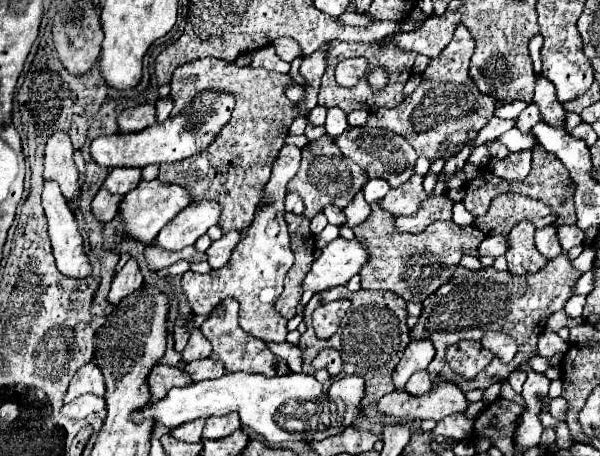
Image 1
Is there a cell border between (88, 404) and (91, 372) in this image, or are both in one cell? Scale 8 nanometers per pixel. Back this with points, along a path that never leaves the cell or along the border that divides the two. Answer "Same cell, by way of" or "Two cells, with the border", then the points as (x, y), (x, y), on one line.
Two cells, with the border (64, 403), (73, 402), (77, 397), (86, 394), (93, 394), (97, 397), (105, 398)

